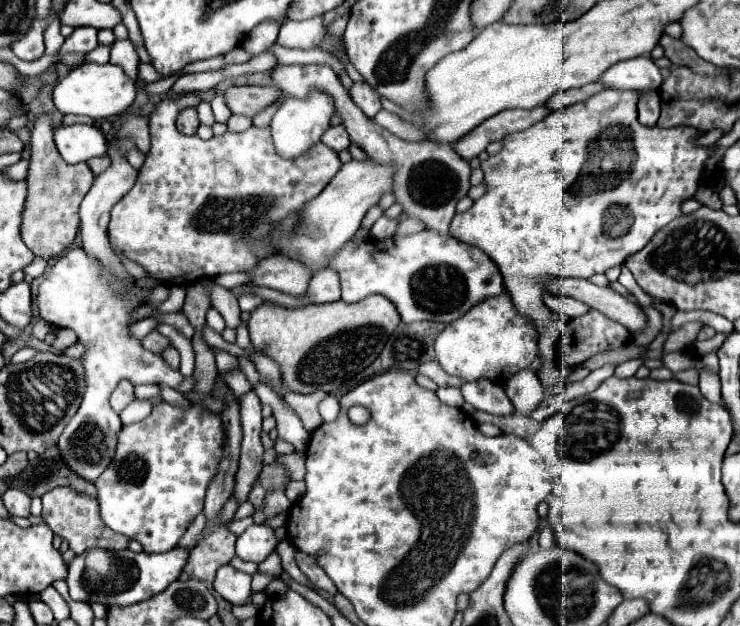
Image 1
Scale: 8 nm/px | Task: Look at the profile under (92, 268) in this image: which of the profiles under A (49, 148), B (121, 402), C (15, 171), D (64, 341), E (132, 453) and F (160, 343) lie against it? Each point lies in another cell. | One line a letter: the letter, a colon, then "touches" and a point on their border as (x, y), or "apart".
A: touches (61, 254)
B: touches (114, 391)
C: apart
D: touches (71, 331)
E: touches (112, 455)
F: touches (149, 349)

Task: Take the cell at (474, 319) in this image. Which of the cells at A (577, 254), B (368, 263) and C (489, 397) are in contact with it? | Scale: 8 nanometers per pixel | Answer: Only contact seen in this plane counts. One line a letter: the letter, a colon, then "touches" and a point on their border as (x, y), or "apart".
A: touches (523, 317)
B: touches (479, 302)
C: touches (490, 379)

